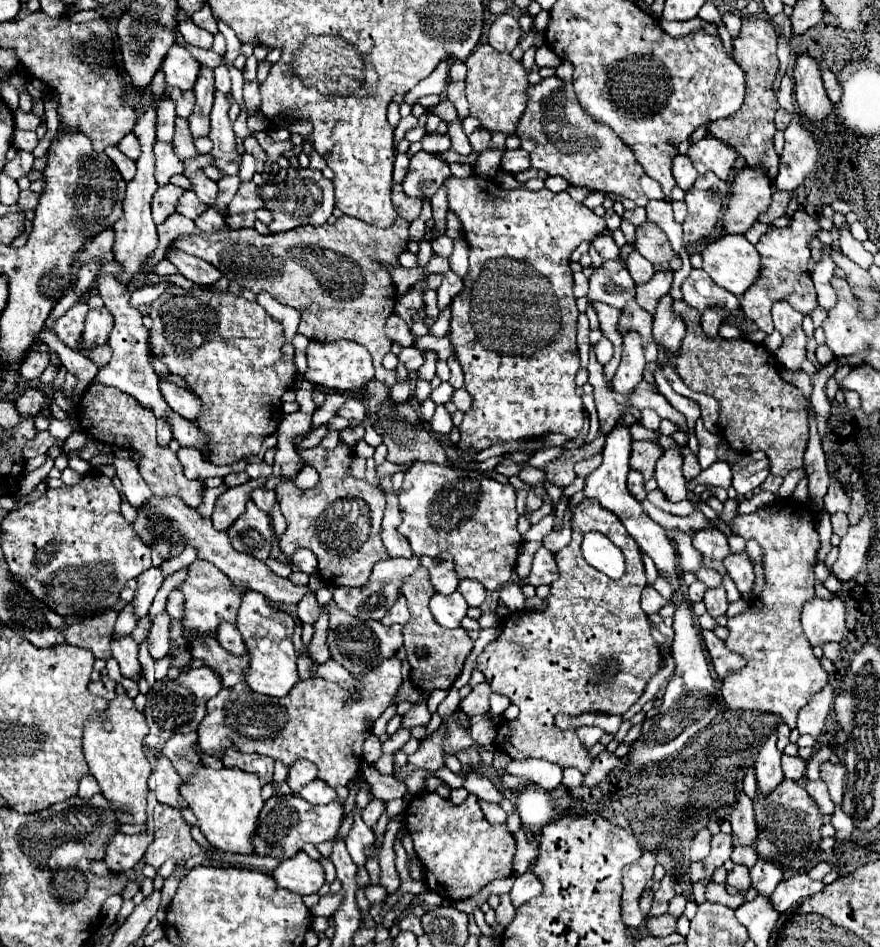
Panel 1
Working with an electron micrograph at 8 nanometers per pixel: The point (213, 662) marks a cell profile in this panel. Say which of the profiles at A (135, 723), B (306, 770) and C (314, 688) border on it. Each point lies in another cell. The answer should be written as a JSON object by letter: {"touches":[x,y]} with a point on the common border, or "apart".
{"A":"apart","B":"apart","C":{"touches":[232,685]}}

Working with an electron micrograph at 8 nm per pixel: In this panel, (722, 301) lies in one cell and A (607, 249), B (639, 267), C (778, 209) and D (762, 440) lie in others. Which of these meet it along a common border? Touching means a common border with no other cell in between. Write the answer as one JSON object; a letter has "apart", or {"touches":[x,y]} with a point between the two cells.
{"A":"apart","B":"apart","C":"apart","D":{"touches":[691,306]}}

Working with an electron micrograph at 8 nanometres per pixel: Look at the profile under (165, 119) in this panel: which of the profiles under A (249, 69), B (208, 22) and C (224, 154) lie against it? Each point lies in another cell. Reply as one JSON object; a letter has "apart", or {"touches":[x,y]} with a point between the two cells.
{"A":"apart","B":"apart","C":"apart"}

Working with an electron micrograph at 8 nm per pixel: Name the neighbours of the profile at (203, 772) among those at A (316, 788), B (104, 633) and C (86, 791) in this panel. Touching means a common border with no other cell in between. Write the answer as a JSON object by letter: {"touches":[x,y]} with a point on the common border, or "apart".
{"A":"apart","B":"apart","C":"apart"}

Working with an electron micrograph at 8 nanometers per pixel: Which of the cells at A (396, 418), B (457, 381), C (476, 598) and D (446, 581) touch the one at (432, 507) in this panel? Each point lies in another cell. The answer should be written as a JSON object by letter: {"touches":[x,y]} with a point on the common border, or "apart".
{"A":{"touches":[429,461]},"B":"apart","C":{"touches":[477,581]},"D":{"touches":[454,565]}}

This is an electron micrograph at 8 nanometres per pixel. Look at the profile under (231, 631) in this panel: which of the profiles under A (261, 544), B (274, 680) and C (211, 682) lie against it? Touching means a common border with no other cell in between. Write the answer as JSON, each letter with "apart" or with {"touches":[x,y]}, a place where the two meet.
{"A":"apart","B":{"touches":[241,637]},"C":"apart"}

